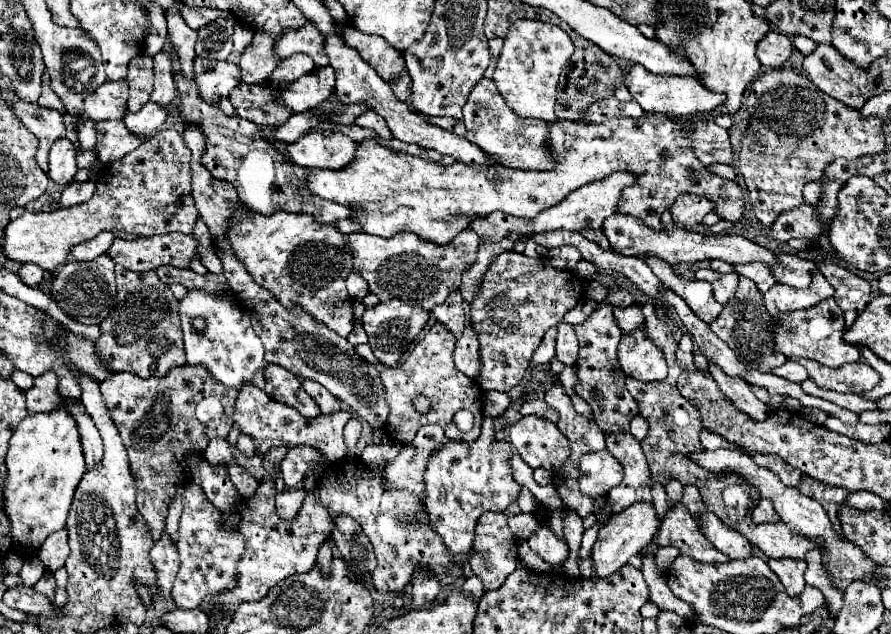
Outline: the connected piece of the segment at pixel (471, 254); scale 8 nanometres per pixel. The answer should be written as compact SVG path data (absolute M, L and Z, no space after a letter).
M462 230L448 244L428 242L412 232L400 232L392 238L380 238L370 234L350 234L350 250L354 254L354 272L360 274L382 302L398 298L408 304L432 310L442 304L446 296L460 288L460 276L476 262L480 240L472 230Z

